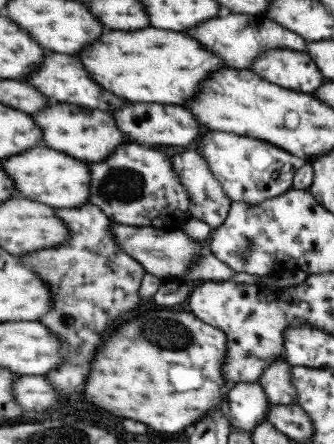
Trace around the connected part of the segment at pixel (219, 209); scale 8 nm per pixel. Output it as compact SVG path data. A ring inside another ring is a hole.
M184 151L170 156L169 160L185 189L189 218L200 219L213 231L227 216L231 201L223 194L206 161L196 151Z

